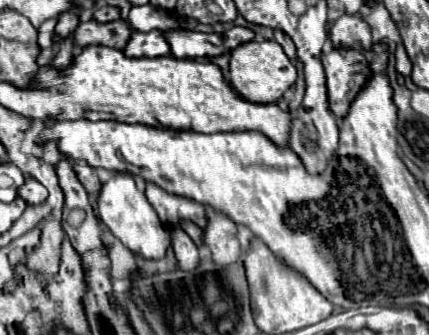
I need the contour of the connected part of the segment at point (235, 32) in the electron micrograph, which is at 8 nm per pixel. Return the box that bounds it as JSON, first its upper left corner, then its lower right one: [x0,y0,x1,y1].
[165,26,255,58]

